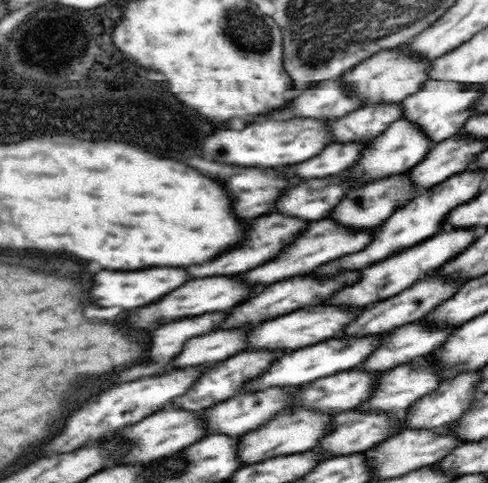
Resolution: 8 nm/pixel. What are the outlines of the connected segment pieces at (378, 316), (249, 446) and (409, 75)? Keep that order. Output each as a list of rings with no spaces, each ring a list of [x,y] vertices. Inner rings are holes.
[[[430,278],[424,282],[416,281],[412,286],[394,296],[379,300],[376,304],[364,306],[364,310],[360,311],[354,322],[344,325],[340,338],[382,335],[403,324],[420,322],[424,316],[428,316],[430,311],[438,308],[442,301],[450,298],[459,289],[459,286],[468,280],[470,278],[462,278],[462,282],[442,282],[438,278]]]
[[[298,408],[292,413],[278,413],[273,419],[259,426],[256,430],[245,432],[240,435],[240,444],[237,448],[237,457],[243,464],[250,465],[263,460],[306,452],[308,449],[320,444],[320,440],[329,433],[331,420],[336,414],[326,414],[319,410],[308,410],[307,408]]]
[[[401,49],[382,50],[346,70],[338,79],[341,79],[342,89],[345,89],[350,97],[358,98],[362,106],[382,104],[382,102],[392,104],[392,102],[401,102],[424,86],[425,81],[429,80],[425,70],[430,62],[429,58],[420,60],[409,58]]]

